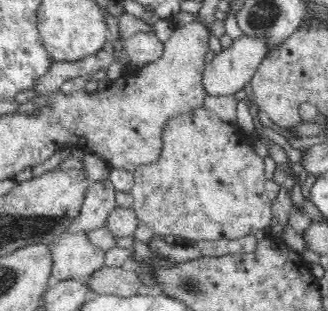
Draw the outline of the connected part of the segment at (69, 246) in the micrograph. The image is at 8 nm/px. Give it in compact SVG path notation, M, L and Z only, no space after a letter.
M65 232L52 244L53 281L87 281L94 271L104 265L104 251L96 247L86 232Z

